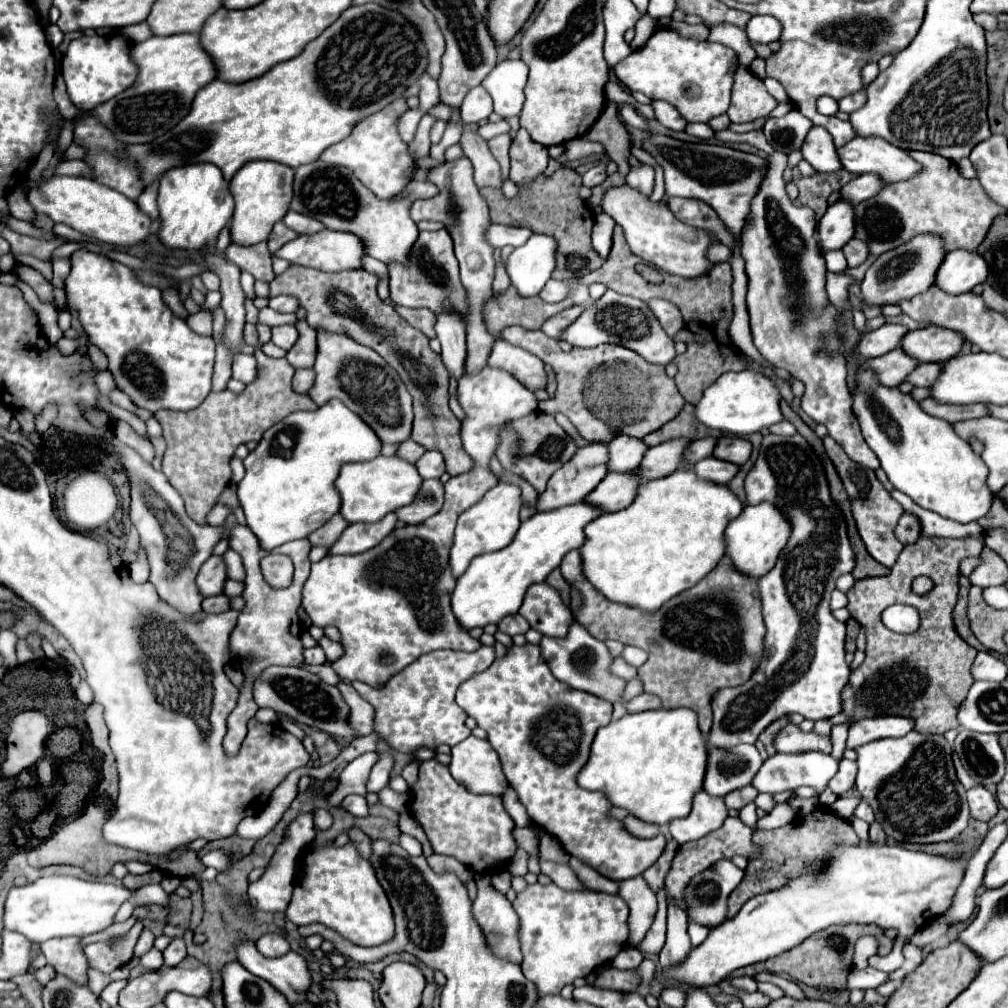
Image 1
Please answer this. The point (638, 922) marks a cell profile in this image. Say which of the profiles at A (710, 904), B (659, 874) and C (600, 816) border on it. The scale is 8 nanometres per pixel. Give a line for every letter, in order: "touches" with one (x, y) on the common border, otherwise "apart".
A: apart
B: touches (648, 885)
C: touches (630, 878)

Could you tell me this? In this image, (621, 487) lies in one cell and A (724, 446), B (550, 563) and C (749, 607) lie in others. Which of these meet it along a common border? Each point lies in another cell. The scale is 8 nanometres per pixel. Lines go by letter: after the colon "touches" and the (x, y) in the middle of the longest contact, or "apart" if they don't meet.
A: apart
B: touches (593, 505)
C: apart

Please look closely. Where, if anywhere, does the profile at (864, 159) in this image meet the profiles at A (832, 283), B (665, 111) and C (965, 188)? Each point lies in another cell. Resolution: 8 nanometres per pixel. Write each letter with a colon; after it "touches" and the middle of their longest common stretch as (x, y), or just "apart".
A: apart
B: apart
C: touches (913, 176)

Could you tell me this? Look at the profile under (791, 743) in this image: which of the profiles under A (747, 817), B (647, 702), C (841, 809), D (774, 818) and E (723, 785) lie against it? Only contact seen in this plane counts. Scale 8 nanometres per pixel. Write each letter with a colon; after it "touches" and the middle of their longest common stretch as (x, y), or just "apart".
A: apart
B: apart
C: apart
D: apart
E: apart

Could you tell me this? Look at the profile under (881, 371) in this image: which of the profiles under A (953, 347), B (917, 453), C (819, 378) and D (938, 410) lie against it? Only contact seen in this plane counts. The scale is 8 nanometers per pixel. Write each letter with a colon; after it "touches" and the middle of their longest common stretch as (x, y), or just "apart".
A: touches (909, 354)
B: touches (874, 376)
C: apart
D: apart

